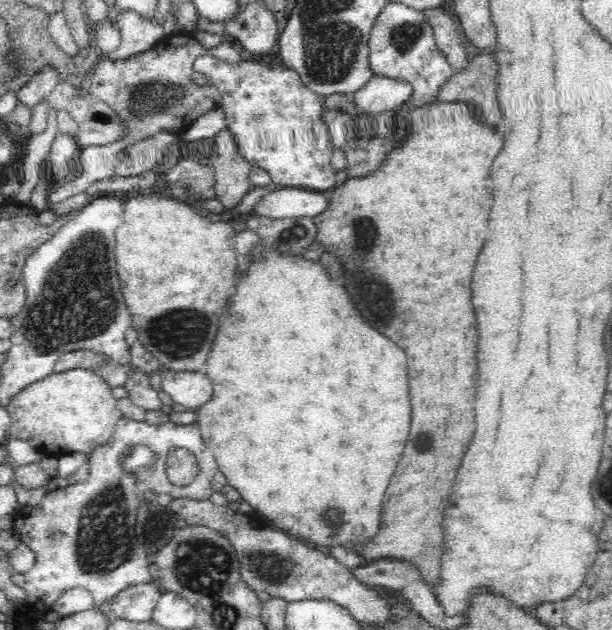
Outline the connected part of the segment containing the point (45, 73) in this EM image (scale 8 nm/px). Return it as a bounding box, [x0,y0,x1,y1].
[17,64,59,109]

